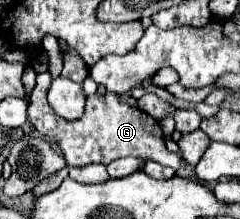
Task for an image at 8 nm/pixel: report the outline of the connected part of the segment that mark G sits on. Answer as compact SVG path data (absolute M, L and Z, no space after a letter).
M49 72L39 74L37 84L31 92L31 104L27 108L27 116L39 134L43 134L49 140L53 140L55 144L59 144L63 158L67 160L69 166L85 166L91 162L99 162L99 164L107 166L109 162L113 162L117 158L135 156L145 162L155 160L163 166L171 166L175 171L180 167L182 157L165 148L161 124L155 118L151 118L149 114L145 114L143 110L123 104L117 94L105 94L105 96L93 94L87 98L85 114L79 120L69 122L69 120L63 120L61 116L57 116L49 108L47 94L45 94L49 84L51 84L51 74Z

